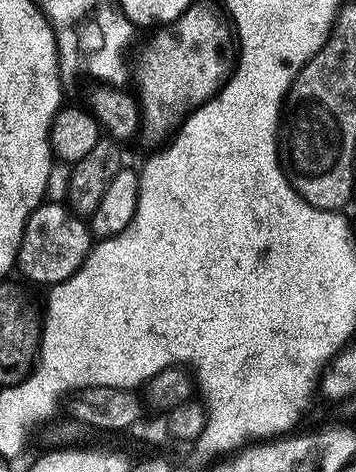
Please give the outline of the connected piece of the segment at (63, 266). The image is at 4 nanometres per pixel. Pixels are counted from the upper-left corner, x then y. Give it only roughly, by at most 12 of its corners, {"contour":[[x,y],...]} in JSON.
{"contour":[[71,208],[28,216],[16,265],[32,281],[73,277],[92,230]]}

